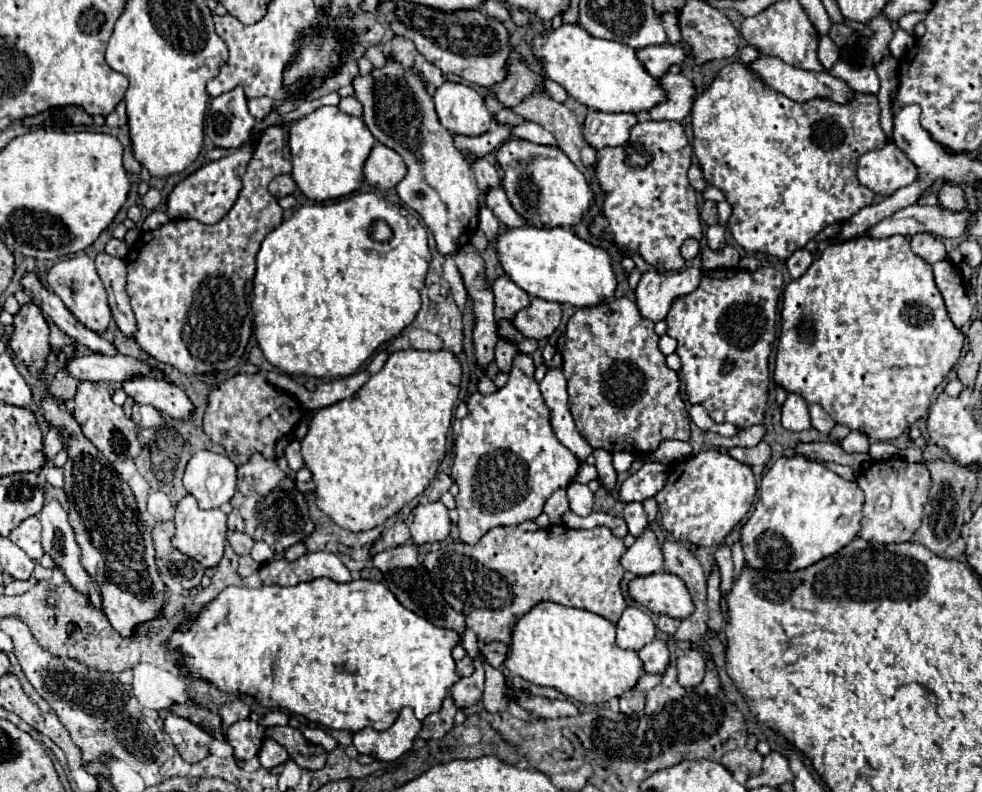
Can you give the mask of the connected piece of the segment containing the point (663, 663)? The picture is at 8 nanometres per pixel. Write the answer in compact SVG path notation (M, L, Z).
M655 639L655 641L647 643L647 645L639 651L639 657L641 657L647 673L663 673L663 671L669 667L671 653L669 653L665 641Z

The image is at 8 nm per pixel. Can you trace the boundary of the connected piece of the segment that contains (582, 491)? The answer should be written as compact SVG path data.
M575 481L567 487L567 497L569 507L573 513L585 517L590 514L590 497L588 492L592 492L587 485L581 485Z

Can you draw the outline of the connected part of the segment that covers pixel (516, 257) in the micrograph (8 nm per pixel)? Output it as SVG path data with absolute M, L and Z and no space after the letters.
M521 227L521 229L507 229L501 235L497 235L497 255L499 263L509 275L509 279L519 285L523 291L529 293L529 297L539 297L545 301L555 301L563 305L575 305L575 307L593 307L605 299L609 299L615 291L615 273L611 269L609 255L605 249L595 247L573 235L565 227Z

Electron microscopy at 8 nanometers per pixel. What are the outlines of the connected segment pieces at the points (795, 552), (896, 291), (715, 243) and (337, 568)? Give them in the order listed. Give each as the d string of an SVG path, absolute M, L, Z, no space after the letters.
M801 455L793 459L777 459L773 467L765 473L759 489L759 503L741 529L741 545L745 551L747 567L759 571L799 571L815 565L817 561L843 549L849 541L853 541L859 535L863 519L861 505L863 491L855 481L845 481L837 473Z
M867 235L855 237L843 243L829 245L819 259L811 263L807 273L791 281L783 293L783 309L781 309L781 337L777 345L777 363L775 363L775 381L777 385L785 387L791 393L799 393L807 403L819 403L835 423L847 425L849 429L865 433L873 441L889 441L899 437L911 423L927 415L931 395L935 387L947 377L947 373L953 369L961 355L965 335L953 325L953 321L947 315L943 297L933 281L933 271L927 261L923 261L919 255L915 255L909 247L909 241L903 235L893 235L887 239L871 239Z
M717 223L717 225L711 225L709 231L707 231L707 243L711 249L721 249L725 247L725 225Z
M309 553L299 557L293 563L279 559L275 563L265 563L259 569L261 581L267 585L269 581L275 585L299 585L305 581L327 577L335 583L349 583L351 575L343 561L333 553Z

